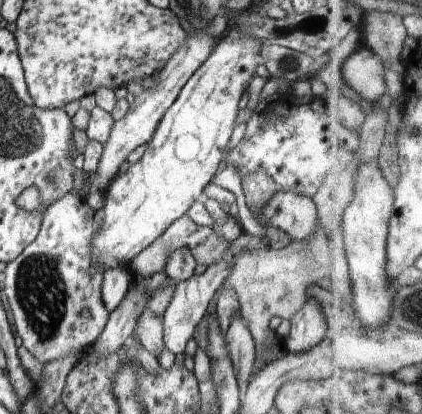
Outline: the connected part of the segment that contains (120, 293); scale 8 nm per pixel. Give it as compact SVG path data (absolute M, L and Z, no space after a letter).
M117 267L104 272L101 296L105 310L109 314L122 303L130 288L132 288L132 282L133 277L127 268Z

